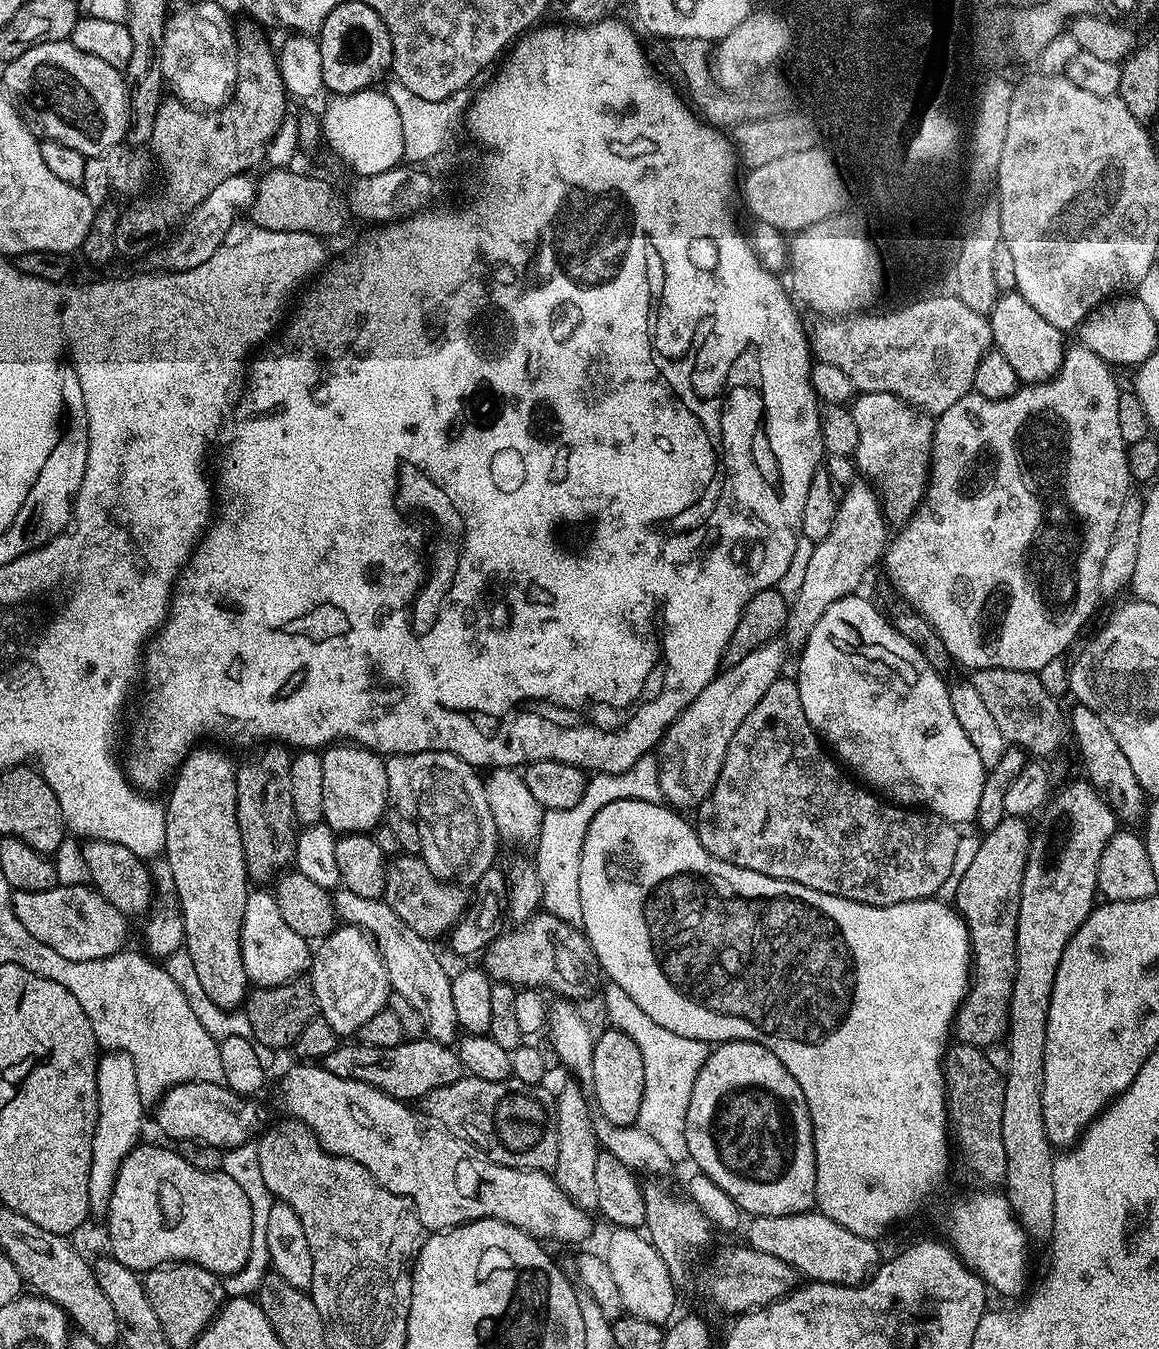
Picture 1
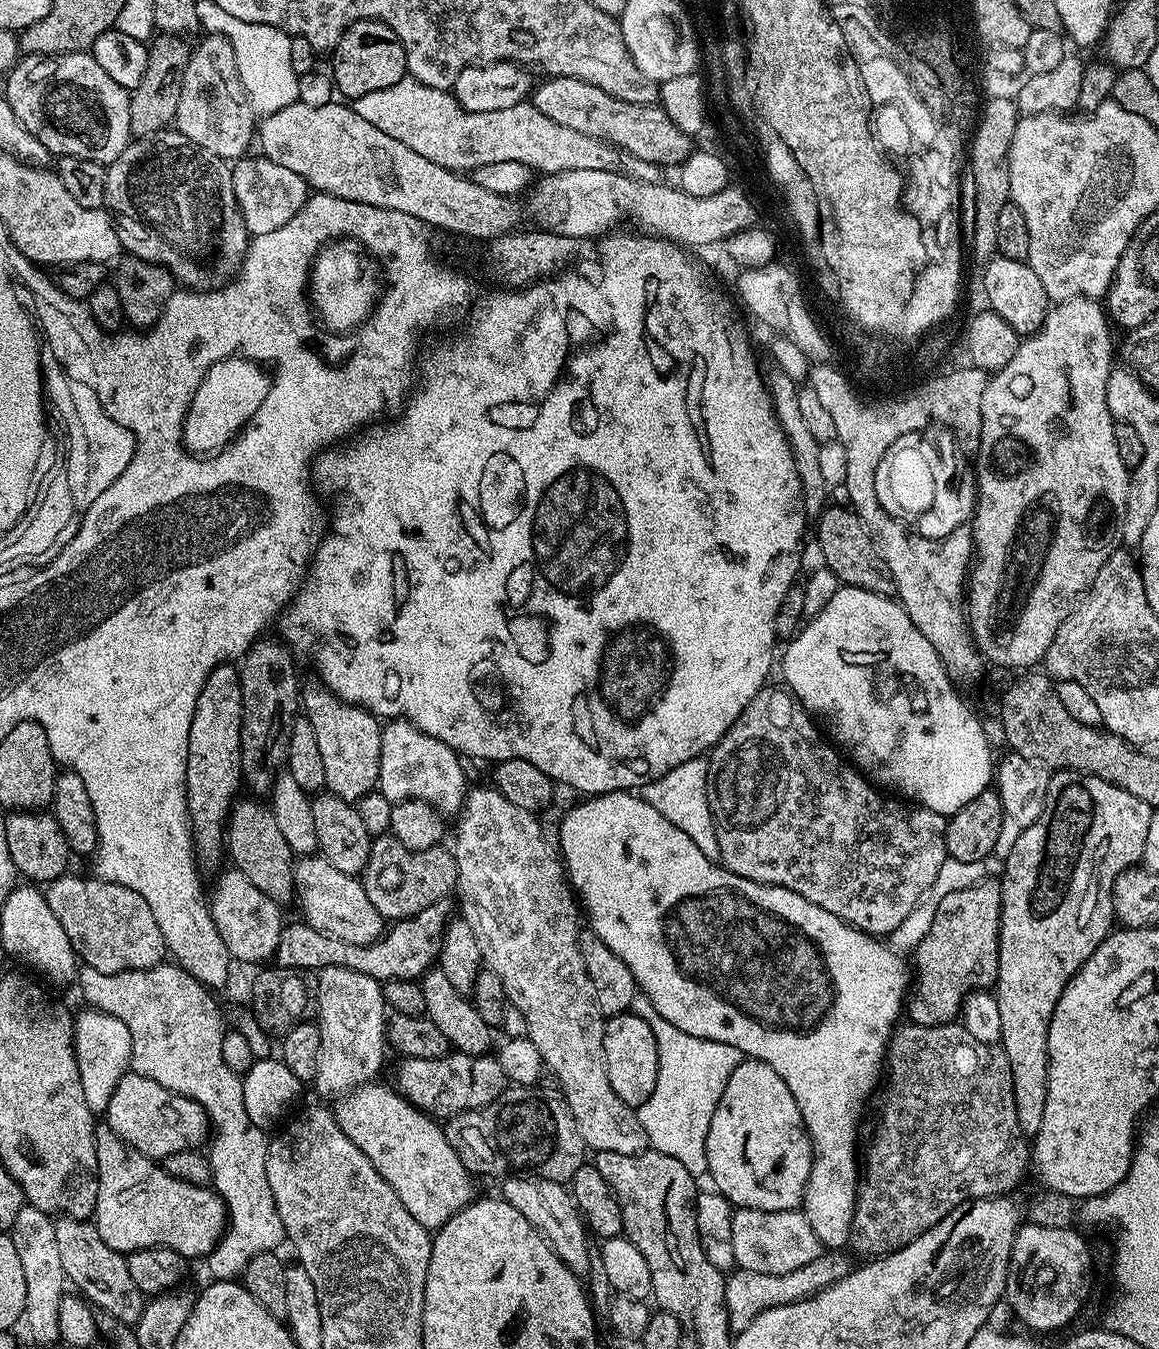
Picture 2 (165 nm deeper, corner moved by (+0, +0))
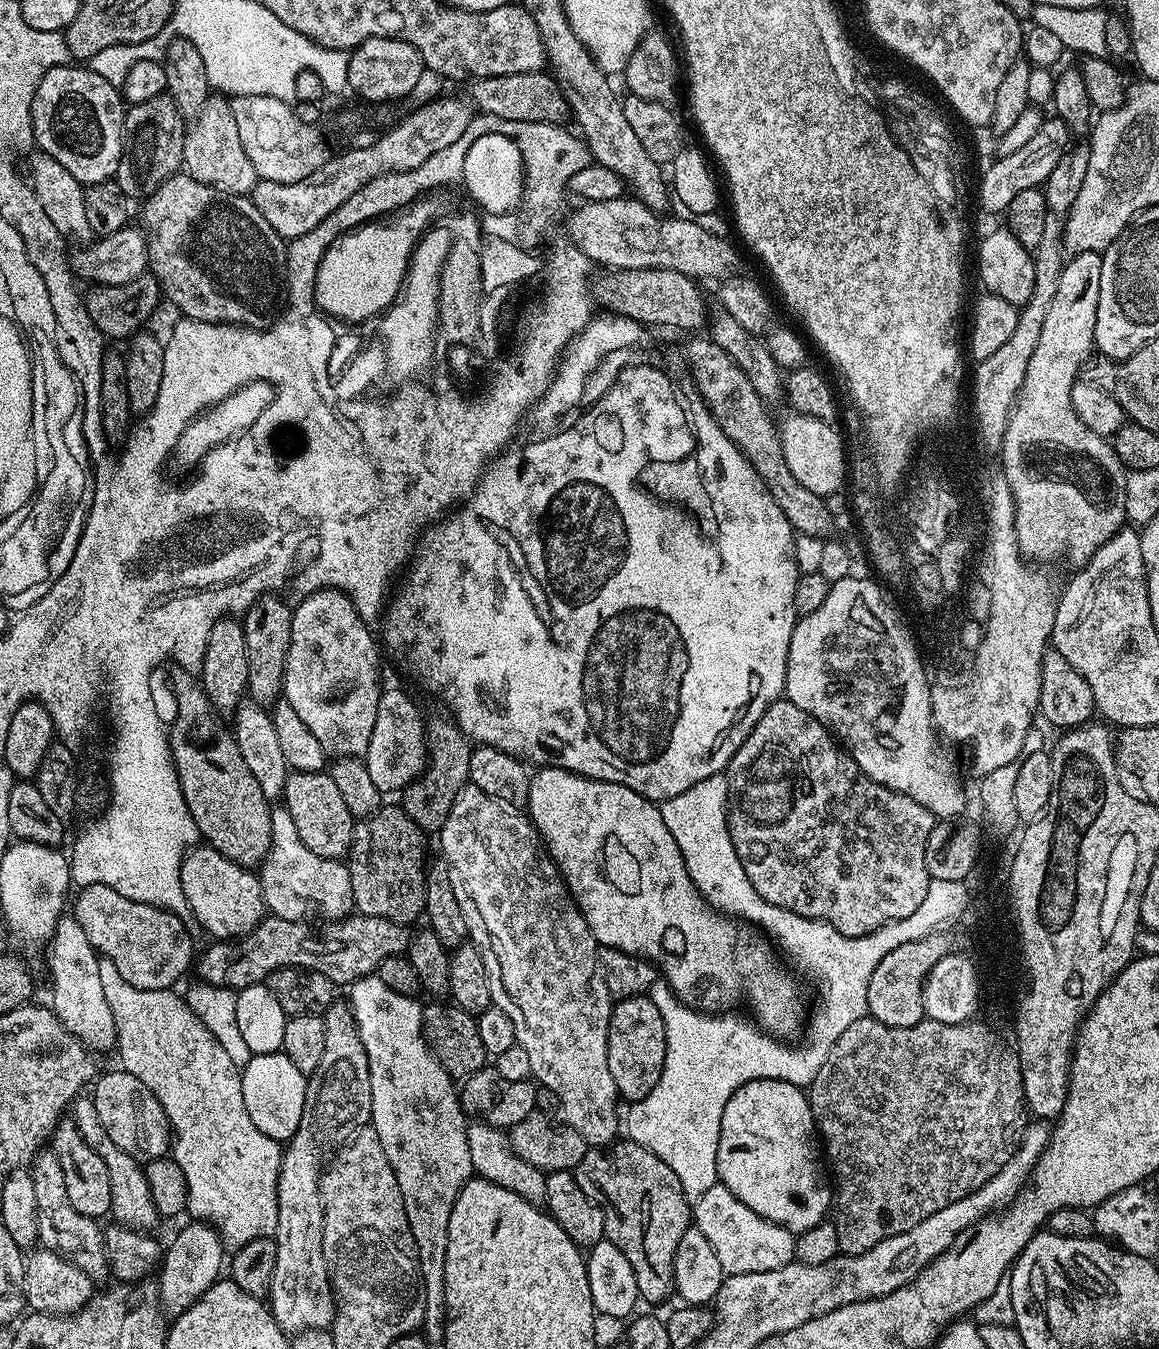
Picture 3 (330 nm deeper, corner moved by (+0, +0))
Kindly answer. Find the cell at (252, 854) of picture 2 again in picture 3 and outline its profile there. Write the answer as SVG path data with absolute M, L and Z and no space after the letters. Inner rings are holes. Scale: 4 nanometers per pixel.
M176 670L172 676L172 692L176 695L176 721L170 724L168 745L172 747L172 764L180 779L182 798L186 798L190 818L194 818L201 837L210 847L230 858L230 862L243 868L259 869L270 850L273 805L266 794L262 794L262 786L258 786L254 774L250 774L250 766L246 766L238 742L226 724L220 721L223 719L208 701L199 679L191 671Z

